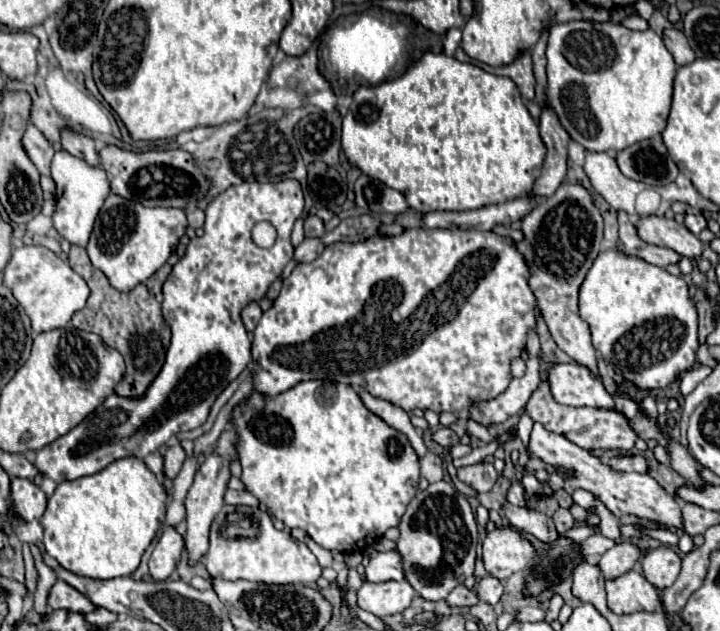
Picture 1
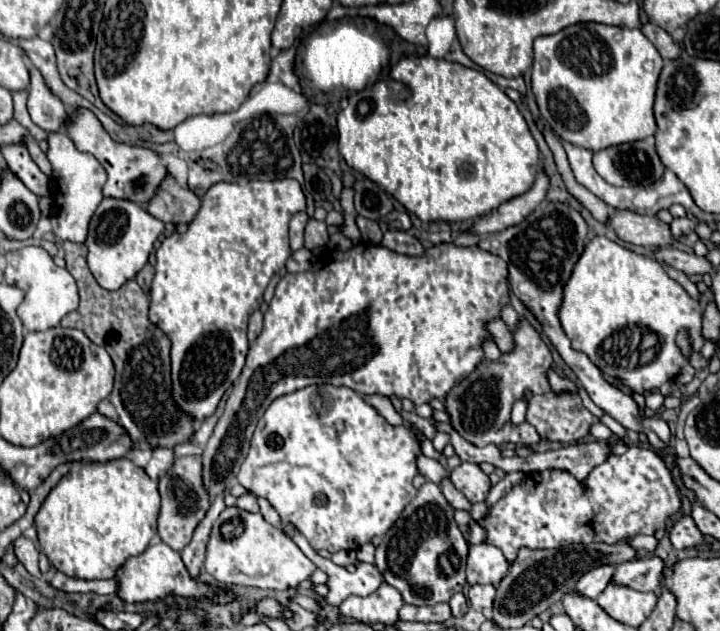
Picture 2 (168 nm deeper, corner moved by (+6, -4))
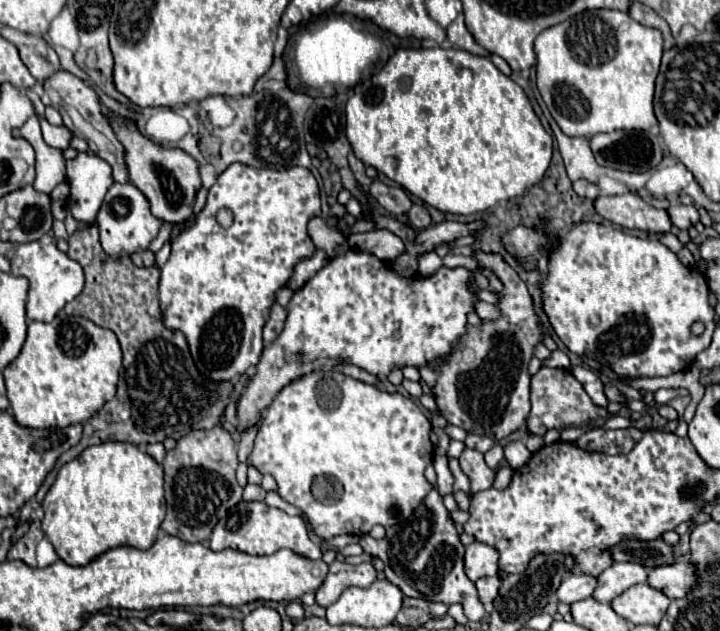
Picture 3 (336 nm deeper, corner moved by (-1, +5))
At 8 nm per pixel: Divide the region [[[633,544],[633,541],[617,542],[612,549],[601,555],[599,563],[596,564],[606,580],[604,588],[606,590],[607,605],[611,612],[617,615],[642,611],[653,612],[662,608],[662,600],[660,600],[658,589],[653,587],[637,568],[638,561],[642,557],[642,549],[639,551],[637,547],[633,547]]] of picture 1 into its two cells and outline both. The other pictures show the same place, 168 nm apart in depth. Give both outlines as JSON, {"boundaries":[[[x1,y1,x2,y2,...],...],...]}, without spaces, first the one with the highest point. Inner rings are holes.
{"boundaries":[[[633,541,617,542,617,544,601,555,596,565,603,573,605,580,616,579,621,575,637,568,638,561,642,557,642,549,633,547]],[[638,568,616,579,606,580,604,588,607,605,617,615,653,612,662,608,658,589,643,577]]]}

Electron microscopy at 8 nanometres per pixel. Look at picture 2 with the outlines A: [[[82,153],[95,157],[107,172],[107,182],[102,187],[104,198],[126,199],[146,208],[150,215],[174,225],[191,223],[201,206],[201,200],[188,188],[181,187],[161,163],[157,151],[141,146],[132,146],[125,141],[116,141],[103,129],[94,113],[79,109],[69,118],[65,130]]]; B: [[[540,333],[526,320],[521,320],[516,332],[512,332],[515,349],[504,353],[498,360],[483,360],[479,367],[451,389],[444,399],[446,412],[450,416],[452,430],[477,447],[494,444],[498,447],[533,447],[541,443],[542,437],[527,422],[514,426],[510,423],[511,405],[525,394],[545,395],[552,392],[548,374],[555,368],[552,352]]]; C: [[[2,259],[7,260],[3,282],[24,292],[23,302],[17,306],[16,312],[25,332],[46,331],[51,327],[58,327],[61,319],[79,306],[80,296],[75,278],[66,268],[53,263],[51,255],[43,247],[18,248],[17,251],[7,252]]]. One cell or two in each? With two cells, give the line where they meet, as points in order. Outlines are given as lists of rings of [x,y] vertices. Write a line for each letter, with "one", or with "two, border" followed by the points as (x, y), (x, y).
A: two, border (169, 174), (148, 202), (147, 208)
B: one
C: one

